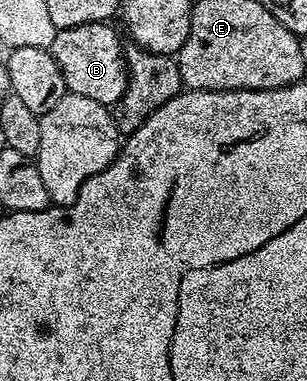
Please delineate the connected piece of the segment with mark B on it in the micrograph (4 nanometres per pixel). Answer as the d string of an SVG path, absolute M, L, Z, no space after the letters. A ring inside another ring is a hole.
M89 22L76 24L76 28L59 30L48 49L60 68L60 76L64 76L69 93L88 96L88 100L96 100L107 108L113 108L118 103L126 87L126 60L124 42L118 39L110 24Z

